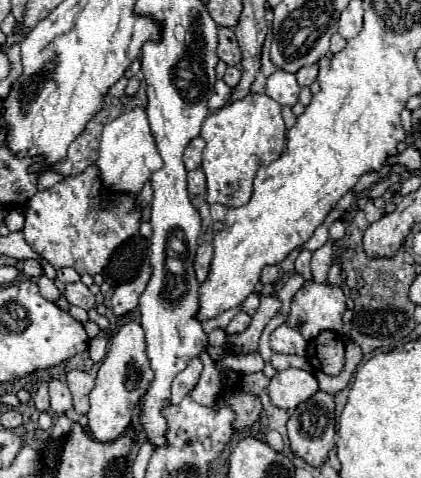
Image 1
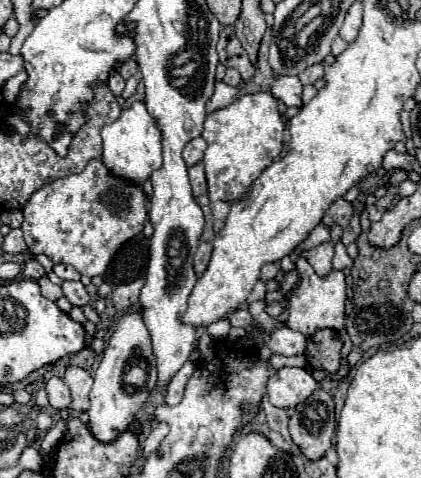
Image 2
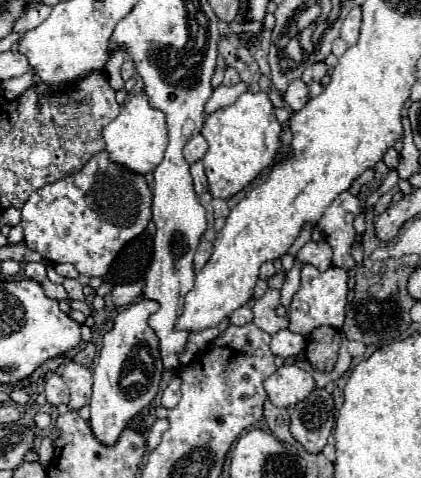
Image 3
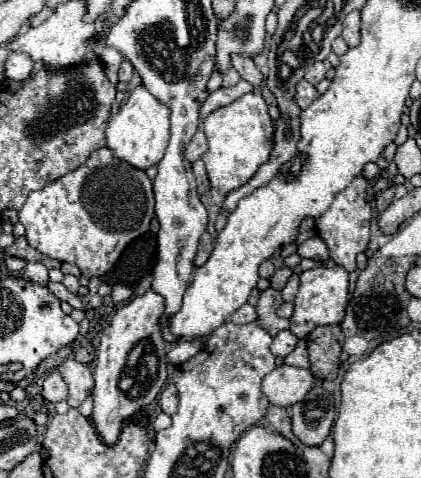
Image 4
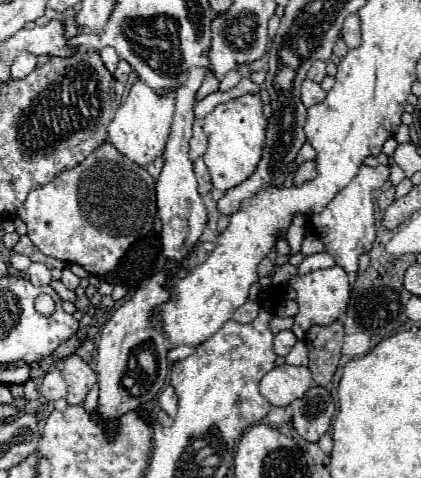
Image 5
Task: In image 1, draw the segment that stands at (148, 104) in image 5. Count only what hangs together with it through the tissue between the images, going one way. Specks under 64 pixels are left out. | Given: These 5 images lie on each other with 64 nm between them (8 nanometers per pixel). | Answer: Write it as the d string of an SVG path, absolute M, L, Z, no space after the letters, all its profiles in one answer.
M136 106L104 126L100 140L100 158L96 164L102 172L100 176L106 188L112 188L116 192L132 192L132 194L138 194L142 186L150 180L150 174L162 168L162 158L158 154L154 136L150 132L144 108Z

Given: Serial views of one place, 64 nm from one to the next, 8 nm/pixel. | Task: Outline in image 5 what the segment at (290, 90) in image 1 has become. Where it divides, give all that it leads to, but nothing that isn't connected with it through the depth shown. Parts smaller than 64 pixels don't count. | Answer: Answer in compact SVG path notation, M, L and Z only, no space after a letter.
M304 80L302 82L302 102L306 106L314 106L318 102L322 102L326 98L326 92L320 88L318 82L312 82L312 80Z

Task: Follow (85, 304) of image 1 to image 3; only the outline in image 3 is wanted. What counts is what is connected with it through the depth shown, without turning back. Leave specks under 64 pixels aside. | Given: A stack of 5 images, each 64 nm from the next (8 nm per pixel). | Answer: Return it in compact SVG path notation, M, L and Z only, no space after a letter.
M64 278L62 286L66 288L66 292L68 292L70 300L84 300L84 292L82 292L82 284L80 284L78 280L74 280L74 278Z

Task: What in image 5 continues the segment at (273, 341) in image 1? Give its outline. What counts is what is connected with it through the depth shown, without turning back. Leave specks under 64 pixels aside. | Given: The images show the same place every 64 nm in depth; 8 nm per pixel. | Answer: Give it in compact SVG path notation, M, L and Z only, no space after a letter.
M284 330L284 332L278 332L276 336L274 336L274 352L278 354L278 356L286 356L290 350L292 350L292 346L296 344L296 336L294 336L294 332L292 330Z

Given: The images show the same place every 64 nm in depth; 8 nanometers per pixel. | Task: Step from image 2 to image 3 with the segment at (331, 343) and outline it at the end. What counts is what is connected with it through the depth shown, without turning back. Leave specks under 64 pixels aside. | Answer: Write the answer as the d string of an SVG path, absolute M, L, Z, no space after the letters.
M320 326L312 330L312 334L306 336L306 358L312 368L320 372L332 372L338 360L340 342L340 332L332 326Z

